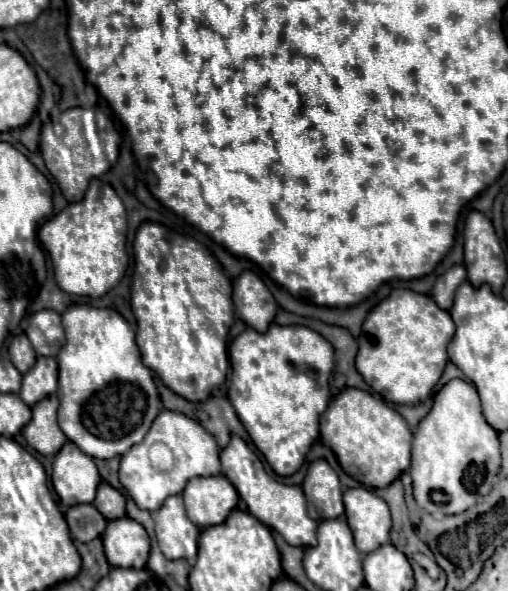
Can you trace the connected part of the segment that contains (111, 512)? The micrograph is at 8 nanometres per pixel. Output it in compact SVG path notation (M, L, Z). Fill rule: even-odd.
M100 483L100 489L96 493L96 501L94 501L96 509L108 519L120 519L126 515L126 501L124 501L124 495L110 487L108 483Z

